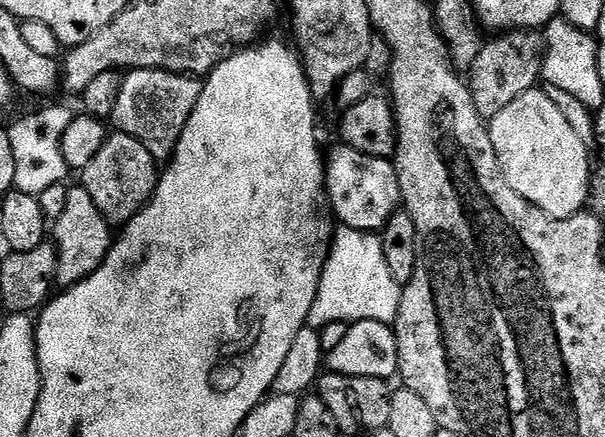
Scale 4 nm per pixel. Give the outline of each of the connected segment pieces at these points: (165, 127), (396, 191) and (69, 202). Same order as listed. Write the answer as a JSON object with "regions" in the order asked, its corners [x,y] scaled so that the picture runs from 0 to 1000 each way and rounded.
{"regions":[[[[233,156],[213,162],[198,185],[198,213],[182,268],[183,281],[192,281],[197,300],[235,325],[260,371],[276,371],[294,334],[294,316],[301,316],[301,297],[307,297],[307,279],[314,279],[332,199],[332,185],[316,174]]],[[[560,336],[540,350],[536,389],[539,458],[547,492],[564,515],[587,529],[626,533],[664,467],[655,378],[631,357],[600,359],[582,339]]],[[[119,426],[114,428],[102,490],[84,515],[83,540],[93,572],[93,650],[111,664],[149,636],[149,627],[169,609],[175,581],[185,568],[188,531],[155,471],[145,437],[137,426]]]]}

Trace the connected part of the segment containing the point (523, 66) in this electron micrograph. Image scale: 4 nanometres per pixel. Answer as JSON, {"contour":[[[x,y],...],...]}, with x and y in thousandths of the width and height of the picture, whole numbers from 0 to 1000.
{"contour":[[[848,69],[820,78],[798,103],[788,137],[770,167],[770,190],[802,279],[812,279],[850,224],[881,208],[894,190],[899,160],[899,85],[886,69]]]}

